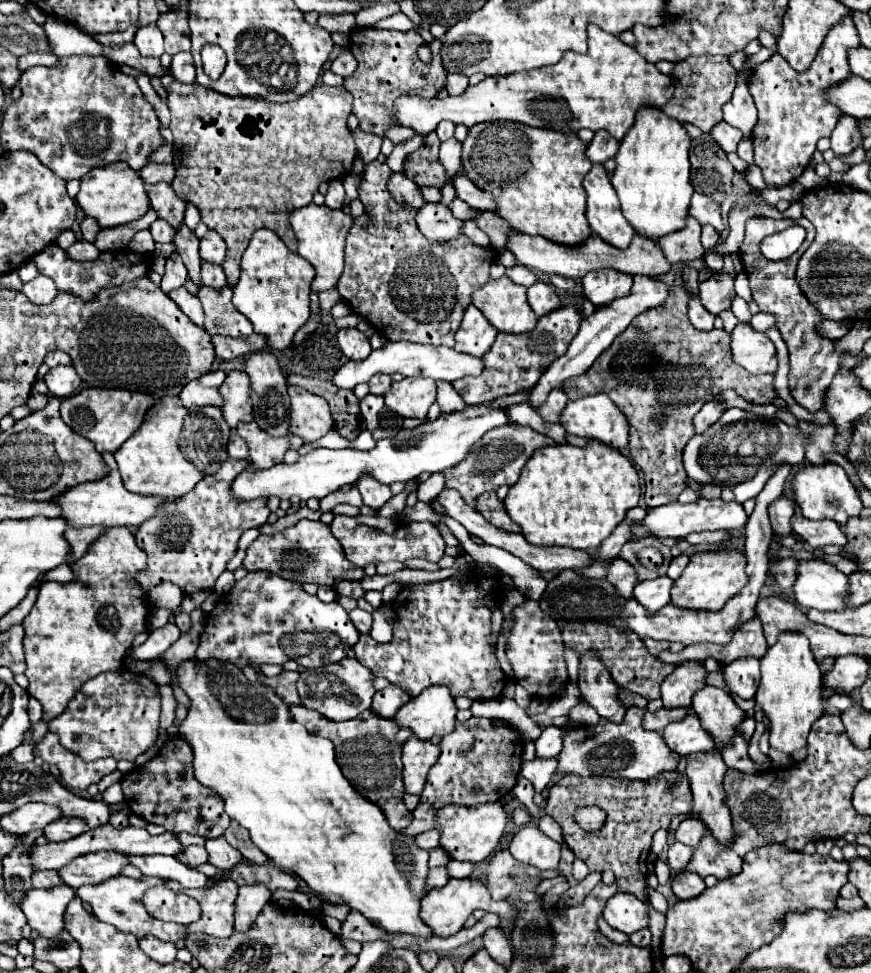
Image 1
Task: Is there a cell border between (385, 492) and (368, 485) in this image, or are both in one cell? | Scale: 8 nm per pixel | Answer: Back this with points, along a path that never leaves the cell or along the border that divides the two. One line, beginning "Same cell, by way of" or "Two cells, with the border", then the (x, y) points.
Same cell, by way of (377, 492)

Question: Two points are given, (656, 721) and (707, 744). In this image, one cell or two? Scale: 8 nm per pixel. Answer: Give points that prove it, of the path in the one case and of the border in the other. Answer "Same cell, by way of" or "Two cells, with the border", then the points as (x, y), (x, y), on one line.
Two cells, with the border (661, 732), (666, 726), (669, 726), (669, 723), (681, 721), (681, 719), (684, 719), (691, 711)

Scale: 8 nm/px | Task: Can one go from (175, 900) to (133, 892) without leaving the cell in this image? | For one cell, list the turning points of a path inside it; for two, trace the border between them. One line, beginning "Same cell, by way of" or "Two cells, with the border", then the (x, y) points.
Two cells, with the border (164, 882), (162, 884), (147, 889), (143, 897), (145, 909), (153, 917), (162, 919), (163, 921), (180, 923), (181, 927)

